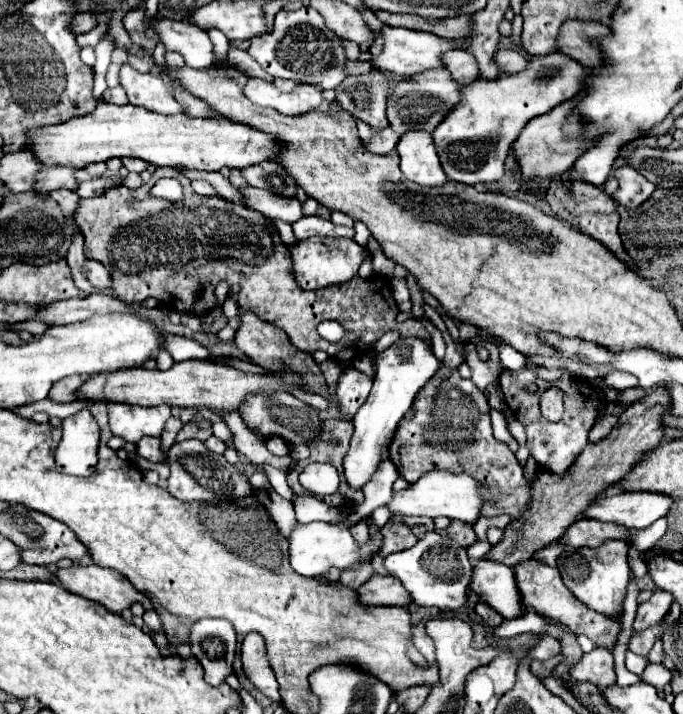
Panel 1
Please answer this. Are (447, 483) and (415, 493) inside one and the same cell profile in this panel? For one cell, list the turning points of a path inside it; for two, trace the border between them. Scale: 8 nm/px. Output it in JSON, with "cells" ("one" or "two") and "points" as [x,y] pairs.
{"cells":"one","points":[[432,493]]}

